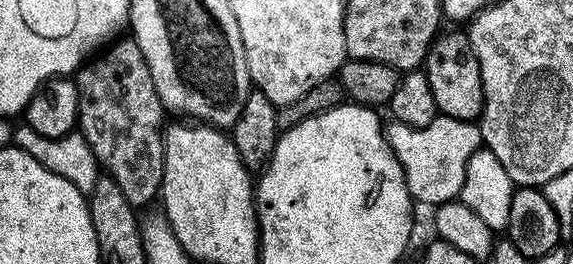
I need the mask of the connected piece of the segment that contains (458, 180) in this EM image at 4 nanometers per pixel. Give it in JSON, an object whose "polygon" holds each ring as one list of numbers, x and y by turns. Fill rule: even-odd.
{"polygon":[[437,116,428,127,413,129,404,123,391,120,384,134,390,150,396,155,404,171,406,186,411,198,422,205,437,207,445,201,453,201,464,187,464,171,468,171,468,159,482,145,482,131,475,122]]}

